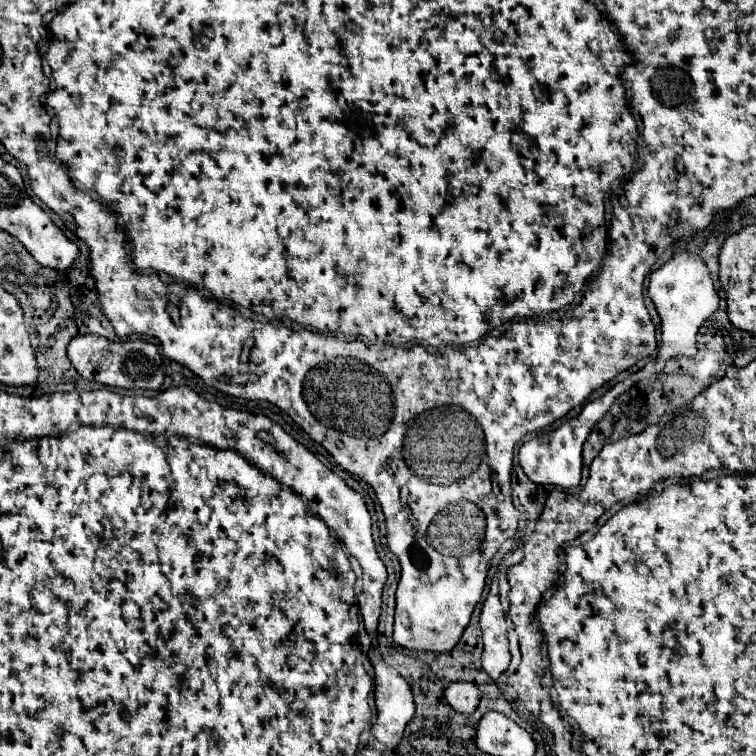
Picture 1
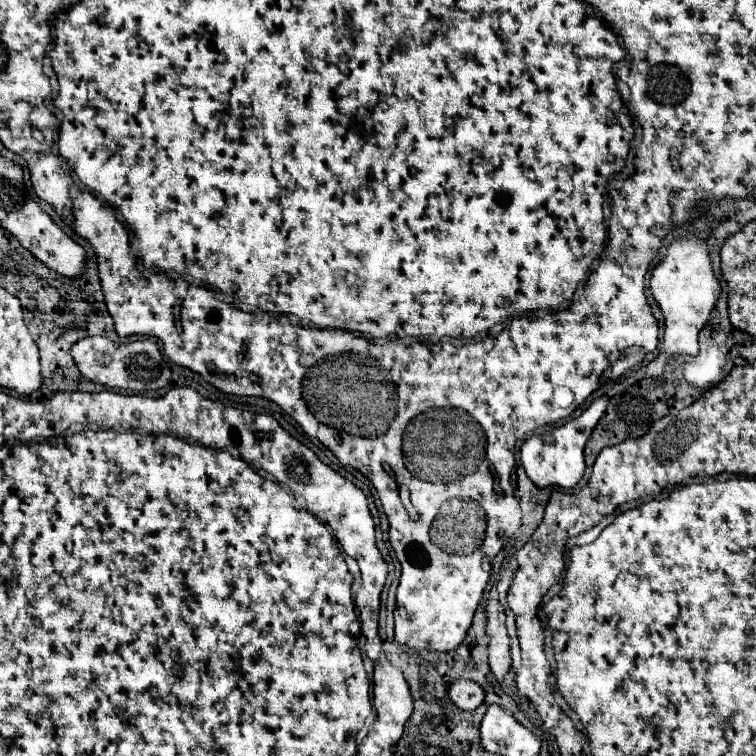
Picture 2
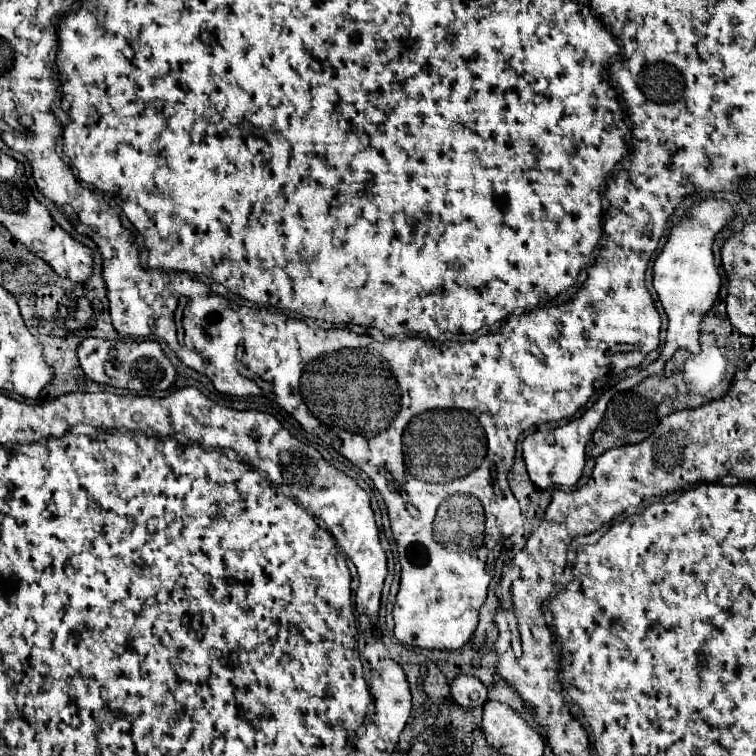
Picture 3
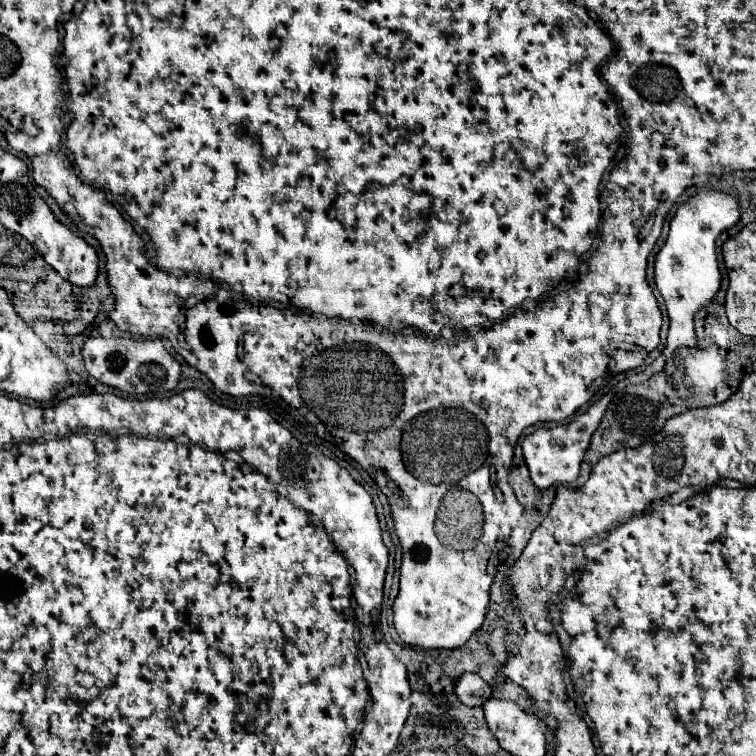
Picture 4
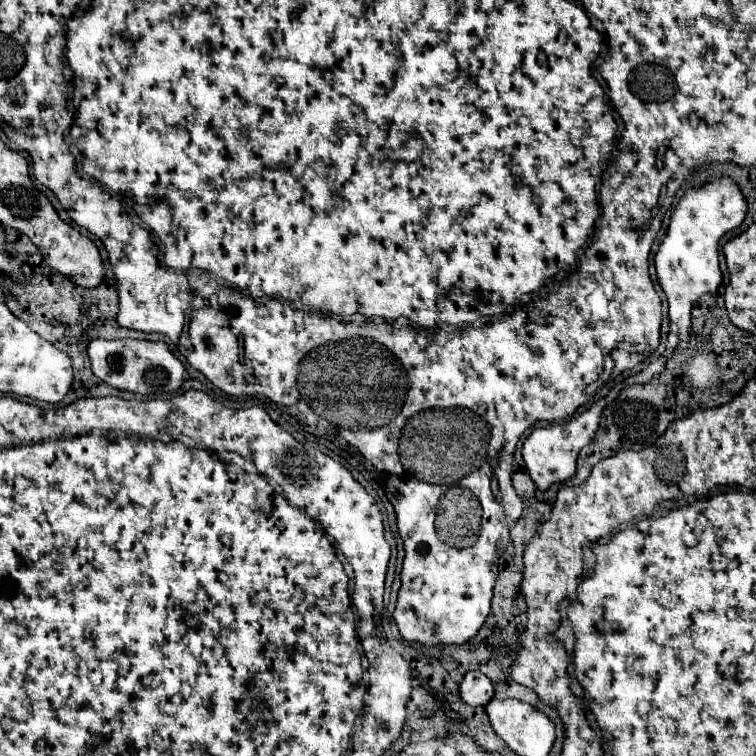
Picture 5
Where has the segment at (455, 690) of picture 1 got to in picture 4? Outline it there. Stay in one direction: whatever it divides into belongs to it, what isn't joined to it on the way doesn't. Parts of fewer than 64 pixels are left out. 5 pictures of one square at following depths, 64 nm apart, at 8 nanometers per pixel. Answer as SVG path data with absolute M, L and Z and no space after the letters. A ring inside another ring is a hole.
M466 672L456 682L456 696L466 706L482 706L492 696L492 688L478 674Z

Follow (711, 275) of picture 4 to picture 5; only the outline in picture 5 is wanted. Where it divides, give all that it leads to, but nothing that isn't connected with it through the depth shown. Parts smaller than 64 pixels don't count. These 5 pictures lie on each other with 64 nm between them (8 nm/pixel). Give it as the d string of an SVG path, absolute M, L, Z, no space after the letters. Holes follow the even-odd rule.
M720 176L712 182L706 182L700 188L690 188L680 198L670 218L668 232L654 258L656 276L670 306L670 332L666 340L664 358L672 356L680 340L688 340L692 304L704 292L714 292L720 286L722 272L718 262L718 242L726 232L742 226L744 218L746 218L746 200L738 184L732 182L730 176Z

